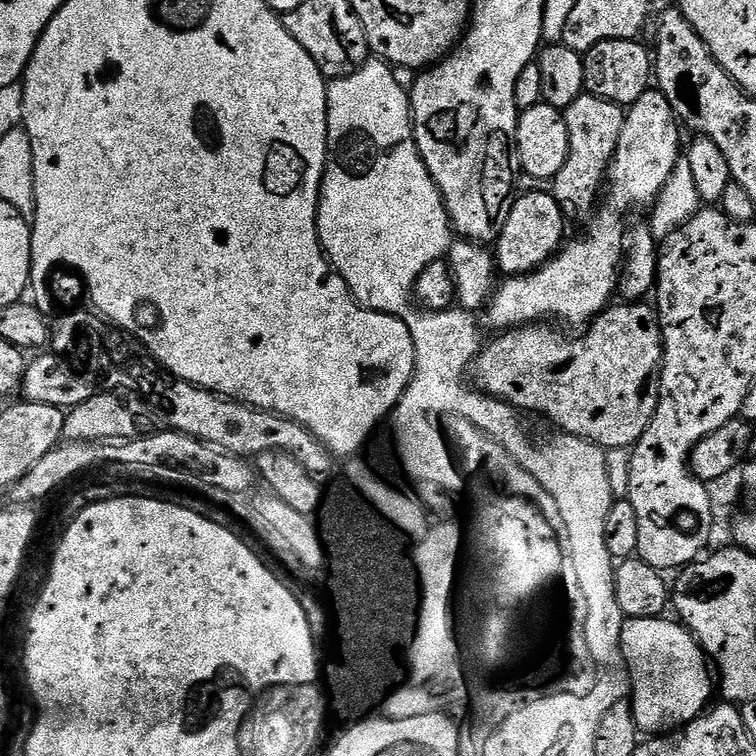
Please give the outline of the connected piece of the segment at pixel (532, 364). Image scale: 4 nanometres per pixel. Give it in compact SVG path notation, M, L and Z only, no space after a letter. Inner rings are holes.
M620 302L615 306L609 306L587 325L585 334L581 340L572 340L564 332L559 332L556 327L548 322L537 322L535 324L526 324L517 327L515 330L505 331L497 340L492 340L483 345L479 356L472 362L470 376L476 379L475 387L479 391L493 396L495 400L502 400L505 404L516 410L525 408L528 412L542 412L550 419L557 422L569 436L581 436L583 440L589 440L591 444L597 444L598 447L605 450L610 448L631 449L646 434L654 414L658 410L658 398L660 397L660 368L664 365L664 328L660 324L660 313L651 303L648 302Z

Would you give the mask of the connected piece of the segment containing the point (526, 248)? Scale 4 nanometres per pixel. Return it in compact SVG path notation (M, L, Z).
M551 191L528 192L525 196L517 195L512 201L512 209L506 218L506 226L502 226L502 234L496 239L494 255L499 271L505 277L526 276L529 272L535 272L542 265L547 264L565 243L564 236L564 212L565 209L556 201Z

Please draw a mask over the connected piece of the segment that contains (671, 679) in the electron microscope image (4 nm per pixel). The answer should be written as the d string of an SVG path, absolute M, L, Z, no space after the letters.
M638 618L625 619L620 650L626 665L626 673L630 681L630 701L632 700L634 714L637 718L637 727L644 734L668 734L679 730L703 716L709 707L708 699L714 692L714 680L708 677L710 664L704 654L704 649L695 636L684 627L683 623L669 618Z

